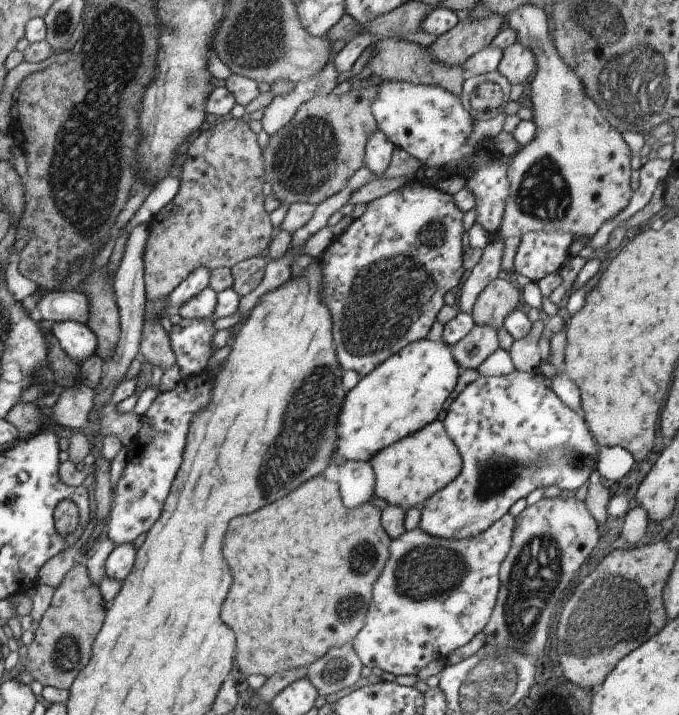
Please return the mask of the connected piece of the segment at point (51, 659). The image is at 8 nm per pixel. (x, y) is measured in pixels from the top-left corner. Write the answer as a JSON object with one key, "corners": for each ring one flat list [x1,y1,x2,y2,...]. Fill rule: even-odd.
{"corners":[[75,562,54,589,50,606,41,616,33,640,26,648,25,671,33,681,43,687,70,688,79,670,91,657,91,644,103,623,105,605,98,588,91,584,83,562]]}

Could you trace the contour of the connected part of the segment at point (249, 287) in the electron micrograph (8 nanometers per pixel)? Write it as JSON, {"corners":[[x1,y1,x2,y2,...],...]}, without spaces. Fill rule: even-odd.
{"corners":[[258,255,251,257,235,264,230,268,232,274,233,292,238,297,249,294,254,288,259,286,263,280,263,273,265,270,265,262]]}

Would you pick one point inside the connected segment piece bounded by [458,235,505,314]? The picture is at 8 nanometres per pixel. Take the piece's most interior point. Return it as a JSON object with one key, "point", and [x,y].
{"point":[488,266]}

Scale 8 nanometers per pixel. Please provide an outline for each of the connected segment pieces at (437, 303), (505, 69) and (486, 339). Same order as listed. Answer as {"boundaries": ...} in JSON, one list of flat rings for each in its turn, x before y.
{"boundaries":[[[418,181,411,182,411,184,403,186,403,188,391,190,388,194,367,202,365,212,358,218,353,219,349,227,343,233,336,236,319,255,323,278,325,278,323,284,319,286,319,290,323,292,323,302,329,308,334,350,337,350,337,360,339,360,339,366,341,366,344,372,351,370,356,372,361,378,366,377,378,364,381,364,384,360,393,356,393,354,398,353,403,346,410,345,411,342,417,342,417,340,427,336,431,324,437,319,439,308,444,305,443,296,449,290,455,290,455,286,459,284,461,274,464,271,461,267,461,248,463,248,461,245,461,234,463,234,463,228,461,227,462,216,463,213,461,213,461,210,457,210,451,195,441,191,437,182,433,182,428,186]],[[515,40,511,46,502,52,497,72,509,82,510,85,522,84,529,78,537,66,533,52]],[[474,324,469,333,450,345,451,356,461,368,477,368,489,354,497,350,497,330]]]}

